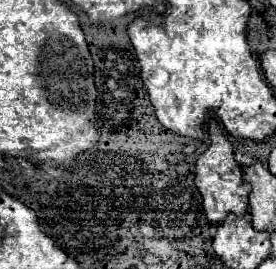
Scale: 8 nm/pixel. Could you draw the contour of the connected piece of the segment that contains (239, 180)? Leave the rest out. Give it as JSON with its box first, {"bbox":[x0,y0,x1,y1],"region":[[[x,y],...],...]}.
{"bbox":[194,120,250,224],"region":[[[210,120],[208,124],[208,148],[206,152],[202,152],[196,158],[196,178],[194,184],[202,194],[202,202],[204,202],[204,212],[208,222],[218,224],[220,220],[224,220],[224,216],[228,212],[236,212],[236,214],[244,214],[248,212],[248,194],[250,194],[250,184],[244,180],[244,174],[238,166],[238,162],[234,160],[234,148],[230,144],[230,140],[222,134],[220,126],[216,124],[216,120]]]}

